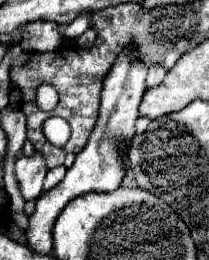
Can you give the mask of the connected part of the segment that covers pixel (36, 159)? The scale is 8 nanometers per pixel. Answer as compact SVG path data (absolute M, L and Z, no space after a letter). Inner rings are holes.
M34 151L32 155L20 155L16 159L16 179L20 185L20 193L26 201L36 199L40 195L46 171L48 167L40 151Z

